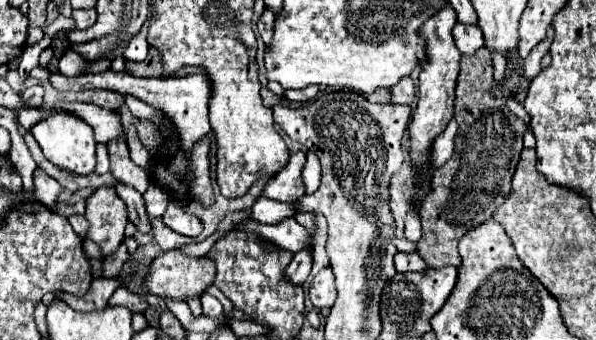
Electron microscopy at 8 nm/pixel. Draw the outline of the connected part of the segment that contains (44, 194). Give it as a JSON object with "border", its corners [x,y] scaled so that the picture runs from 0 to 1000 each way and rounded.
{"border":[[[59,497],[59,544],[62,544],[62,591],[69,591],[79,609],[86,609],[106,562],[106,544],[69,497]]]}

